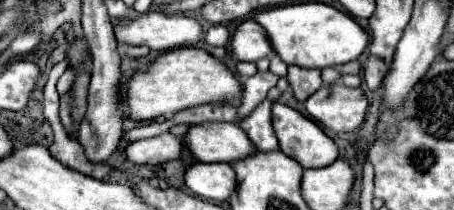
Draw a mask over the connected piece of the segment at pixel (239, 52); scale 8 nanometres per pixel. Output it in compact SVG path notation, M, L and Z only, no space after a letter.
M244 20L236 26L230 38L230 58L234 62L258 62L272 52L264 28L254 20Z

